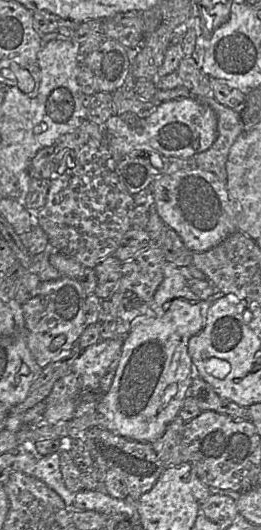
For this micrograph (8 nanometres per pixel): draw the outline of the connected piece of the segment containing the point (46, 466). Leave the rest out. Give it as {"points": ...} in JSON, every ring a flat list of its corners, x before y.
{"points":[[60,451,39,457,32,476,54,490,63,499,66,507,72,507,75,494,69,491,63,482,60,471]]}

